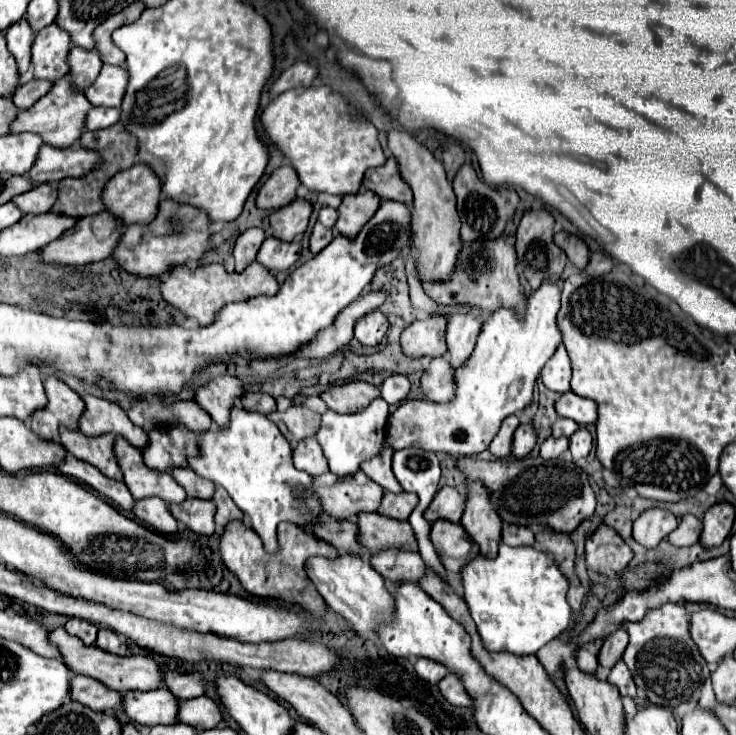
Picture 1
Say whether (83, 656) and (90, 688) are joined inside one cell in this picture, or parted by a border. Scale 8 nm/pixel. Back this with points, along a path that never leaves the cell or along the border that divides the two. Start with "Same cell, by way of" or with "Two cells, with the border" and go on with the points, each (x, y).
Two cells, with the border (75, 674), (100, 680), (100, 683), (103, 683), (108, 689), (116, 690), (123, 696)

